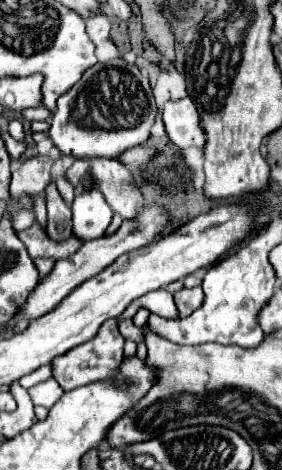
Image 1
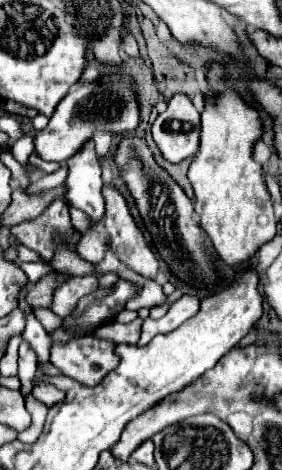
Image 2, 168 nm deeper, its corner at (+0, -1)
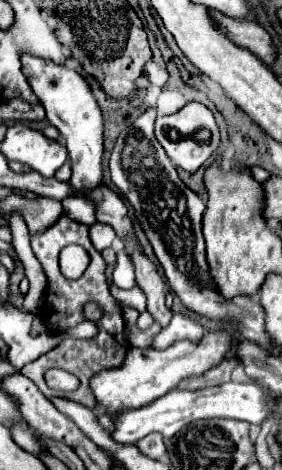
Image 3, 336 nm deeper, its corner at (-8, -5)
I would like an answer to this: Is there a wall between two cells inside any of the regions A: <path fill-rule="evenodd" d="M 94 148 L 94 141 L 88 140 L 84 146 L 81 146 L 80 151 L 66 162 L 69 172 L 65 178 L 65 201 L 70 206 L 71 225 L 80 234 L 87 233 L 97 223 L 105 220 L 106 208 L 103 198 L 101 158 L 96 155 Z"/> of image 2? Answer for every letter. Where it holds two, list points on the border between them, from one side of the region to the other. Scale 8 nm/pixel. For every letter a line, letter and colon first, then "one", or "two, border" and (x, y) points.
A: two, border (70, 207), (81, 210), (93, 226)

